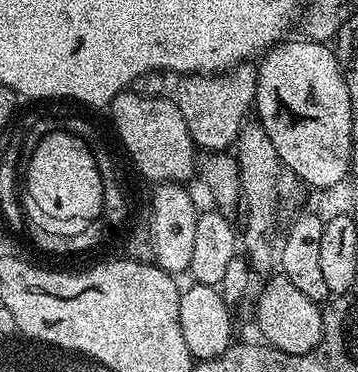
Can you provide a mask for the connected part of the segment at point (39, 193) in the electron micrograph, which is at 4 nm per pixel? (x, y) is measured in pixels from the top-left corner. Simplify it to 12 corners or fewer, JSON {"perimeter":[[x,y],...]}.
{"perimeter":[[46,133],[27,157],[26,212],[74,232],[103,210],[95,154]]}

